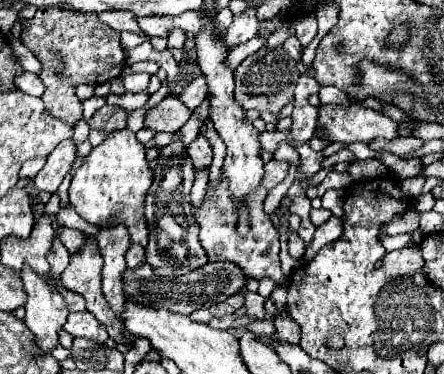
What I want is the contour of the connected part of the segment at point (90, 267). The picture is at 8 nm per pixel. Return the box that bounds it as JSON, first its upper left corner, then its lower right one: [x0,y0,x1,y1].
[61,236,129,344]

